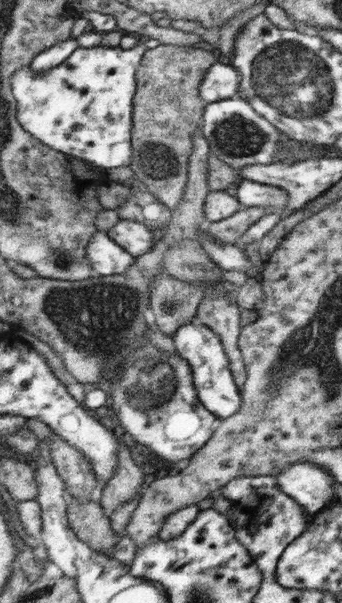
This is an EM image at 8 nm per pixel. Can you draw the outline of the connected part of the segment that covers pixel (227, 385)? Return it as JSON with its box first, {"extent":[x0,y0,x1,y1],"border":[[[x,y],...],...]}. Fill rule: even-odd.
{"extent":[172,320,243,421],"border":[[[195,320],[191,324],[182,326],[172,338],[176,352],[190,363],[193,370],[193,384],[198,390],[198,398],[203,406],[216,415],[219,421],[228,420],[239,412],[243,404],[242,394],[237,390],[236,382],[233,382],[230,360],[225,356],[225,346],[219,334]]]}

